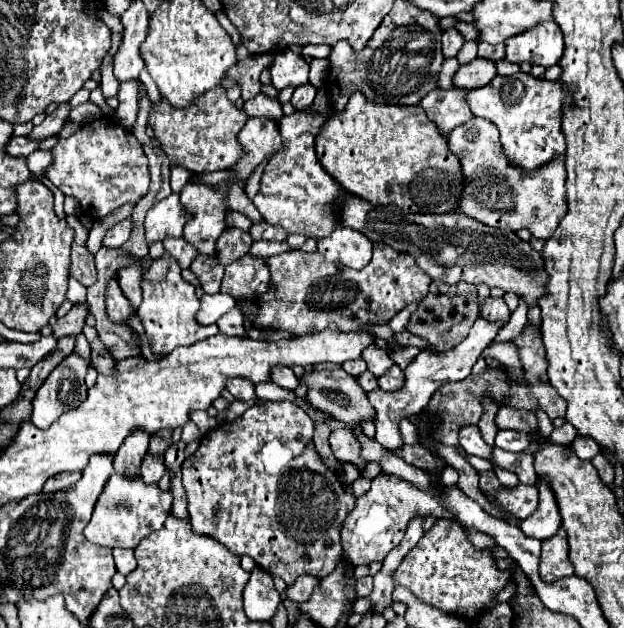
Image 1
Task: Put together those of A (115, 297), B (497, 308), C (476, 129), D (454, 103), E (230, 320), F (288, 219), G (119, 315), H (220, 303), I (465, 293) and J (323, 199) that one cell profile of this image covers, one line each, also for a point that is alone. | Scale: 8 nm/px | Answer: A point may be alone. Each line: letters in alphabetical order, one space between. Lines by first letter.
A G
B
C
D
E
F J
H
I

